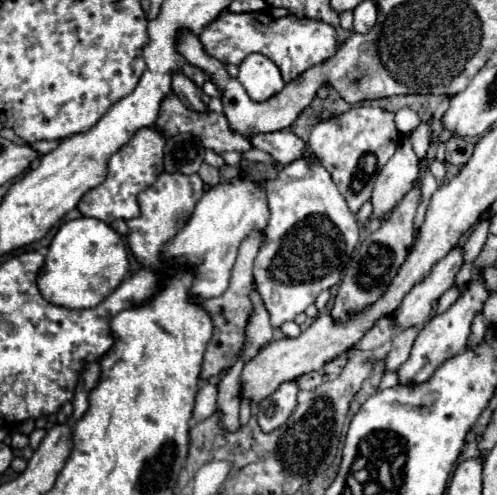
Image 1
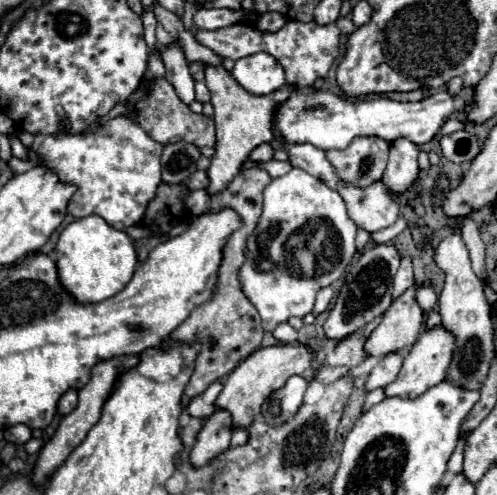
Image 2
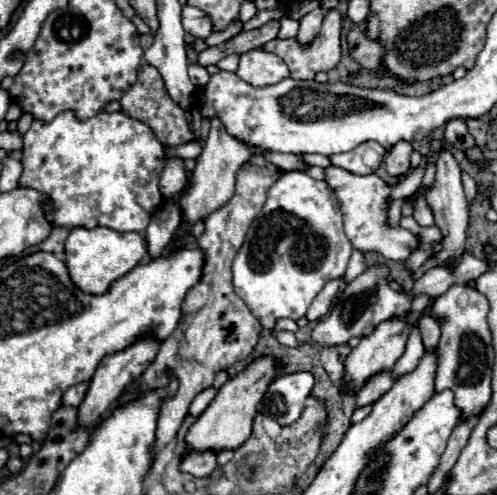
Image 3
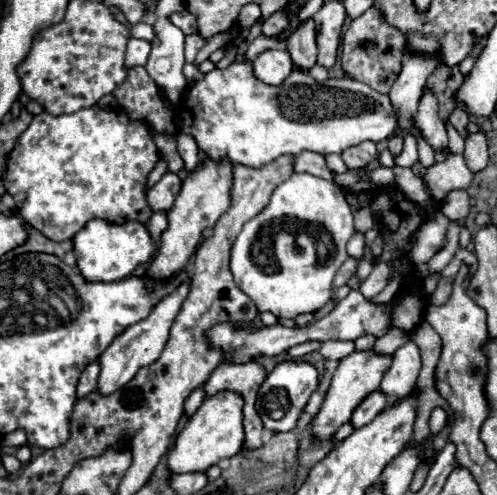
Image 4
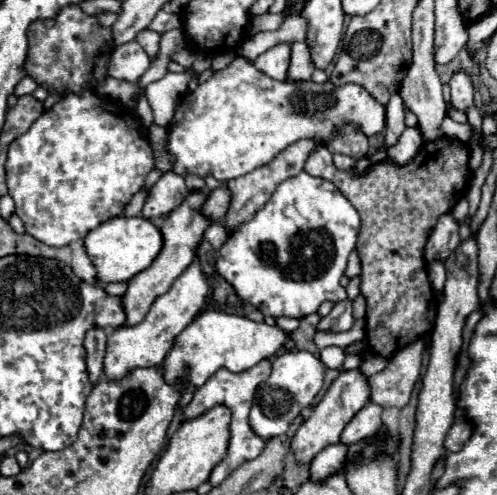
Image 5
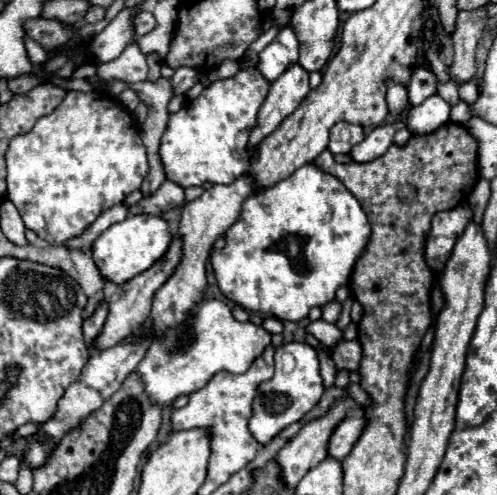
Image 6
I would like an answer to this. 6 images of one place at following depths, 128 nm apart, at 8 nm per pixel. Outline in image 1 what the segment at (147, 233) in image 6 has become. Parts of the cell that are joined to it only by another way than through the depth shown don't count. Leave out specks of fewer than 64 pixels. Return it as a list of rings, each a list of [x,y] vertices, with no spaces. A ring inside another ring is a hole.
[[[82,216],[64,222],[56,232],[48,248],[46,264],[40,272],[38,284],[42,296],[46,300],[52,300],[52,304],[72,310],[84,310],[94,308],[108,294],[112,294],[116,286],[124,280],[128,268],[128,254],[120,234],[102,220]]]

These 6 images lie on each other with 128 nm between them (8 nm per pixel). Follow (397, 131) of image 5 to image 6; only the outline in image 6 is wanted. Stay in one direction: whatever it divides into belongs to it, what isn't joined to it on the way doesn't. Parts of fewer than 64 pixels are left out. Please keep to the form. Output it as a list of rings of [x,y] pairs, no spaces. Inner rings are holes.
[[[386,80],[386,102],[388,102],[390,114],[402,114],[402,110],[408,104],[406,86],[400,82],[394,82],[394,80]]]

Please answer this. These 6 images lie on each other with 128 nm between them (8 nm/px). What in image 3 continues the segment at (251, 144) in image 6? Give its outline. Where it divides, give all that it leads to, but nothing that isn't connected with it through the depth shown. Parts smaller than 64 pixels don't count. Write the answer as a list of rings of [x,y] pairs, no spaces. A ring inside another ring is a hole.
[[[316,8],[312,12],[308,12],[302,20],[300,20],[300,30],[296,34],[296,40],[302,44],[302,46],[308,46],[312,44],[312,40],[318,36],[320,32],[320,24],[324,20],[324,8]]]

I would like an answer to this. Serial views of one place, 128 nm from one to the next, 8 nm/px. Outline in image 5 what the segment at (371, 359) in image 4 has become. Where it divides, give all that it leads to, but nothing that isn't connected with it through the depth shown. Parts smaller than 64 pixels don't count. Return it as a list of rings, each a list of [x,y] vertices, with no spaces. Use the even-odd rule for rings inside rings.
[[[360,370],[340,372],[340,376],[334,380],[330,390],[324,394],[324,398],[314,406],[312,416],[298,428],[298,432],[292,438],[292,454],[300,466],[308,464],[318,452],[322,452],[326,446],[336,444],[340,440],[340,432],[344,426],[354,418],[356,412],[360,412],[368,404],[368,380],[360,374]]]

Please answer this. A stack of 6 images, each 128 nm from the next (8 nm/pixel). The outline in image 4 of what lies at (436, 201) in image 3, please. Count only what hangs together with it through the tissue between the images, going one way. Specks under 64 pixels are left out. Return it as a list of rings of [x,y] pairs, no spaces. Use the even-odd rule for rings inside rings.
[[[426,90],[418,102],[416,130],[432,148],[446,148],[448,146],[446,128],[438,116],[438,98],[430,90]],[[466,190],[448,192],[448,196],[442,200],[442,208],[440,208],[440,212],[444,212],[444,216],[448,216],[452,222],[458,222],[458,224],[464,224],[468,210],[470,210],[470,198],[468,198]]]

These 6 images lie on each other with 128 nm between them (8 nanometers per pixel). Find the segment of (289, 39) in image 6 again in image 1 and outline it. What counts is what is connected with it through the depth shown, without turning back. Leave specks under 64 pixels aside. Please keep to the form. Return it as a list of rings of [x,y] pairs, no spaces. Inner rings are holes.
[[[250,54],[244,58],[240,64],[238,82],[256,102],[264,102],[284,88],[278,66],[264,54]]]

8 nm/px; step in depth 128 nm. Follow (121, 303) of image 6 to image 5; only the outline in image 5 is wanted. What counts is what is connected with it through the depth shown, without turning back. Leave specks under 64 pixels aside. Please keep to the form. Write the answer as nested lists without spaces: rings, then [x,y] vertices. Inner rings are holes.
[[[192,192],[188,194],[188,198],[184,200],[184,204],[180,204],[180,208],[172,210],[168,214],[168,218],[164,220],[164,226],[162,226],[162,236],[164,236],[164,246],[162,246],[162,252],[160,256],[156,256],[156,260],[142,272],[138,272],[130,282],[128,282],[128,288],[126,292],[122,294],[122,308],[126,312],[126,322],[124,326],[134,326],[138,322],[144,320],[144,316],[148,314],[152,302],[164,294],[172,282],[186,270],[186,266],[192,262],[194,258],[194,250],[196,246],[200,244],[202,240],[202,234],[204,230],[210,226],[210,220],[206,216],[200,214],[200,206],[204,202],[204,194],[200,192]]]

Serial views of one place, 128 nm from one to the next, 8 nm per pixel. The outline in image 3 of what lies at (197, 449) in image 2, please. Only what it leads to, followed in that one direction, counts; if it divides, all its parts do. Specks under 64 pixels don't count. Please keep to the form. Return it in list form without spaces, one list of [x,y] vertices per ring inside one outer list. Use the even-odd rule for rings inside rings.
[[[192,452],[182,458],[180,470],[192,474],[194,478],[206,478],[216,468],[216,454],[214,452]]]

